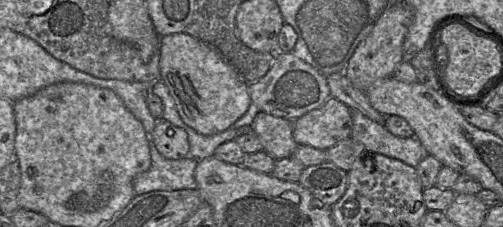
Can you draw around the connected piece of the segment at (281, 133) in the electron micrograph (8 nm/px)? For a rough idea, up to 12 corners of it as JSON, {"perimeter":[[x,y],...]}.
{"perimeter":[[258,112],[251,123],[275,160],[298,146],[293,121]]}

